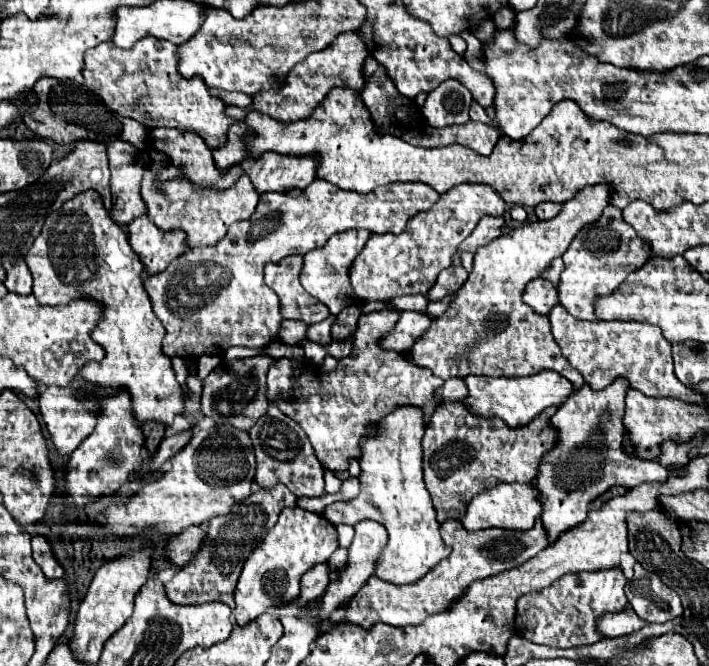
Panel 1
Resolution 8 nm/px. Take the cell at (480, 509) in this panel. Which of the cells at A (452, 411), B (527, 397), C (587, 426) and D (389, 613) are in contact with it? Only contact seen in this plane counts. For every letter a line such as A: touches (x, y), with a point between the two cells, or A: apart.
A: touches (490, 488)
B: apart
C: touches (539, 499)
D: touches (497, 527)

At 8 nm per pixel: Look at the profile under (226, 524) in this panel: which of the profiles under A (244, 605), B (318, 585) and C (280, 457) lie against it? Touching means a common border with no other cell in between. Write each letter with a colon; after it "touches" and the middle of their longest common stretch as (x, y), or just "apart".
A: touches (253, 550)
B: apart
C: touches (278, 484)

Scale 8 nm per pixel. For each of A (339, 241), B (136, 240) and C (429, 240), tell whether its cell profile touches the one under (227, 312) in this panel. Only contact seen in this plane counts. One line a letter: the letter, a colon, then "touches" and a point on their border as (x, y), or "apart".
A: touches (334, 234)
B: touches (169, 264)
C: touches (409, 220)

